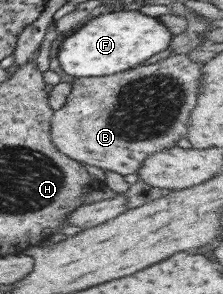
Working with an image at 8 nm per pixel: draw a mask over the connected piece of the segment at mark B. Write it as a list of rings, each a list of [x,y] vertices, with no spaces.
[[[182,53],[114,75],[73,80],[64,105],[50,119],[52,145],[77,163],[122,176],[136,174],[144,158],[186,136],[190,110],[196,106],[196,82],[200,66]]]

